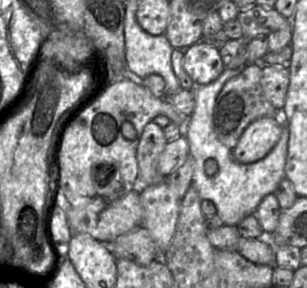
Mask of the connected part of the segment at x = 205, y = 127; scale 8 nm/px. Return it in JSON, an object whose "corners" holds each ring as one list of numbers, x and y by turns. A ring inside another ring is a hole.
{"corners":[[243,64,236,69,225,69,220,76,206,85,195,85,192,90,195,106,188,118,186,138,189,143,189,156,194,160,193,186,202,200,210,200,217,209,217,215,224,225,237,226,246,216,256,213,257,207,265,196,275,193,285,177,285,164,289,129,282,110,275,117,282,126,279,141,261,160,251,164,241,164,232,155,232,150,224,146,216,137,213,127,213,110,216,98,231,78,239,75,248,65]]}

